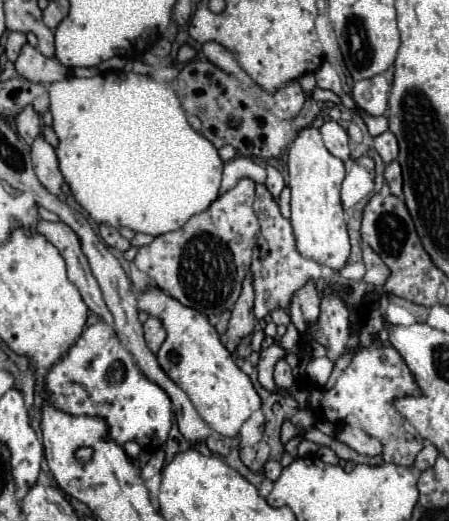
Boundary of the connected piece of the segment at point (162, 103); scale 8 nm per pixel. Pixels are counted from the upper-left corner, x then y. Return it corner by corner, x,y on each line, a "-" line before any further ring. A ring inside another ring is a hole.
111,71
111,73
101,73
89,79
81,79
81,77
69,77
57,83
49,85
49,97
51,97
51,113
53,113
53,129
59,137
59,147
57,147
57,157
59,157
59,167
61,173
65,177
65,181
71,187
71,193
75,195
75,199
79,201
79,205
101,225
111,225
115,229
119,227
129,227
137,233
147,233
147,235
163,235
169,231
175,231
179,227
183,227
193,215
205,211
219,193
219,185
221,185
221,171
223,171
223,161
219,159
217,149
211,145
211,141
207,141
203,135
199,135
197,131
191,129
191,125
185,119
185,113
181,109
181,101
177,97
177,93
167,85
167,83
159,83
153,81
147,75
137,75
137,73
125,73
125,71

